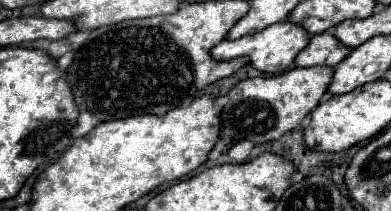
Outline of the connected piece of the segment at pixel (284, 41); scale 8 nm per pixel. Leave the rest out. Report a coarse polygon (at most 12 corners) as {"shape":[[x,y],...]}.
{"shape":[[289,20],[223,40],[215,60],[247,56],[269,74],[287,70],[309,44]]}

